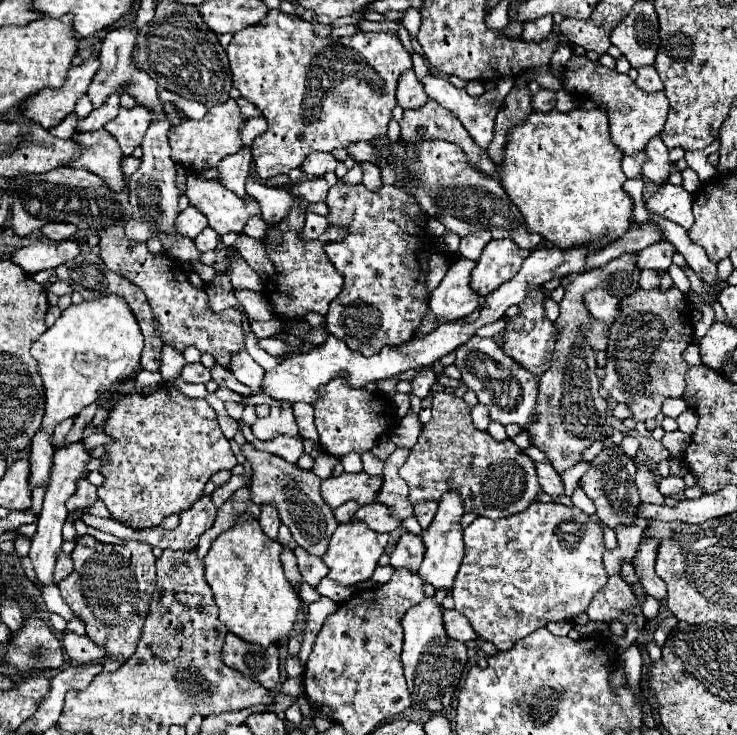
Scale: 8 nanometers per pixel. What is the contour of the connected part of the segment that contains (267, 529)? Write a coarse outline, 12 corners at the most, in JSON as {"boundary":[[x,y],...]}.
{"boundary":[[262,505],[260,527],[270,537],[278,537],[278,509]]}

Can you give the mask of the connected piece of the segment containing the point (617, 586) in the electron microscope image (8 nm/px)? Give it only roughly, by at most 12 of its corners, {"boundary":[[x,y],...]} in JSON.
{"boundary":[[620,575],[594,595],[586,615],[592,621],[632,623],[642,631],[646,617]]}

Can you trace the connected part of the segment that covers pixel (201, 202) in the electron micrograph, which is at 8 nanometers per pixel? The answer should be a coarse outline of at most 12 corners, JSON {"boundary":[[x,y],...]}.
{"boundary":[[198,173],[184,195],[218,235],[240,233],[260,207]]}

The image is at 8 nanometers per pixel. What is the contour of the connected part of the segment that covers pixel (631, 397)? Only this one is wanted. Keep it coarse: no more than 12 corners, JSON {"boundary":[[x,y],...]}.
{"boundary":[[678,287],[620,301],[602,389],[636,419],[682,397],[692,343]]}

